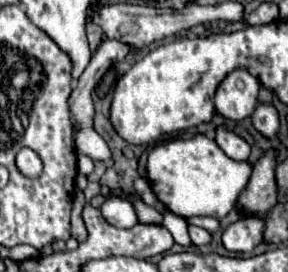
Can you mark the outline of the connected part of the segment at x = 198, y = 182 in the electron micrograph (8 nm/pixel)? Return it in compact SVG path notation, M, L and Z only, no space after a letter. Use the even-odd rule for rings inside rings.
M206 135L168 140L156 145L148 155L148 181L152 191L168 211L184 219L194 215L208 215L216 219L226 217L234 209L240 193L246 189L250 175L250 163L230 159L216 141Z

